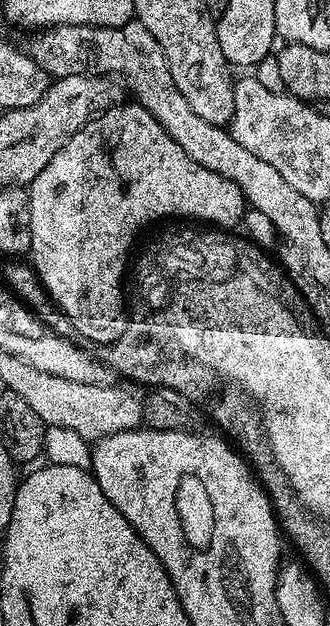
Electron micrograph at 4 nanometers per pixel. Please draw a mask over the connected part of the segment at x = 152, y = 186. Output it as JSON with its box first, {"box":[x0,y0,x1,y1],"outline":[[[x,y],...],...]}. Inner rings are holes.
{"box":[27,102,247,346],"outline":[[[136,102],[114,104],[106,112],[88,120],[62,146],[59,154],[55,154],[55,158],[51,158],[51,162],[47,162],[47,166],[43,166],[43,170],[39,170],[39,174],[33,179],[33,183],[28,185],[27,191],[31,216],[31,242],[28,255],[31,257],[33,269],[48,290],[49,297],[53,299],[54,305],[60,308],[65,313],[65,317],[75,326],[78,337],[84,338],[86,336],[87,339],[94,340],[98,346],[114,344],[125,329],[126,321],[123,316],[121,320],[121,279],[125,276],[125,255],[128,254],[129,247],[132,246],[133,239],[137,236],[137,231],[144,224],[149,224],[152,220],[161,220],[164,216],[190,216],[193,220],[206,220],[209,223],[206,225],[220,226],[222,229],[229,230],[232,229],[232,224],[240,225],[242,223],[247,211],[246,198],[239,190],[239,186],[235,186],[235,182],[199,166],[199,162],[195,162],[191,158],[187,158],[187,154],[183,154],[183,146],[179,146],[179,142],[175,142],[171,138],[171,134],[167,134],[167,130],[163,130],[163,126],[159,126],[156,118],[142,104]]]}

